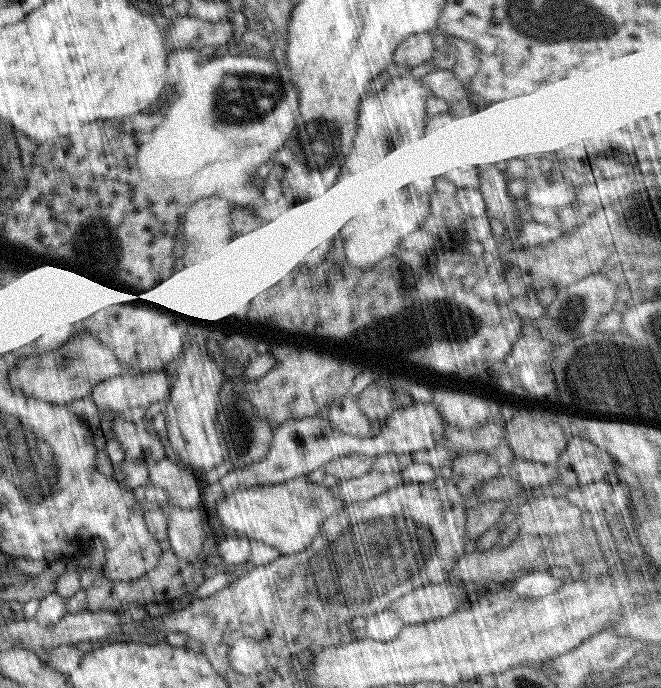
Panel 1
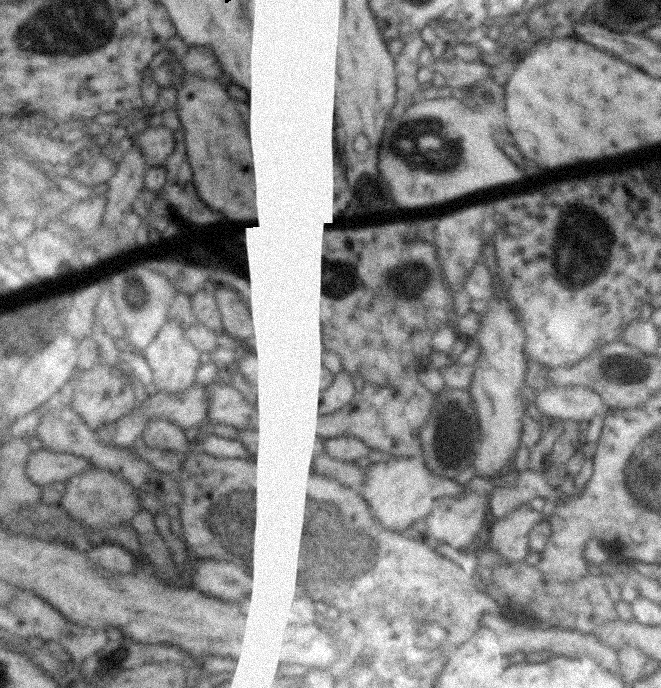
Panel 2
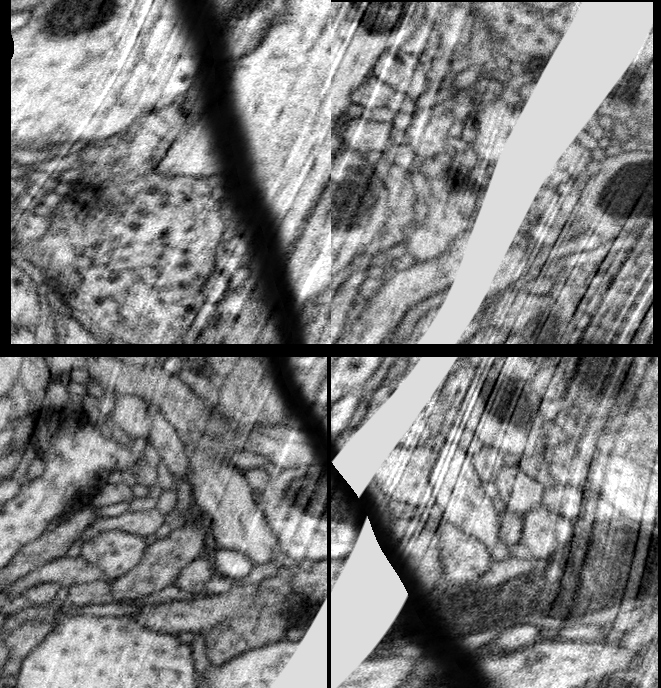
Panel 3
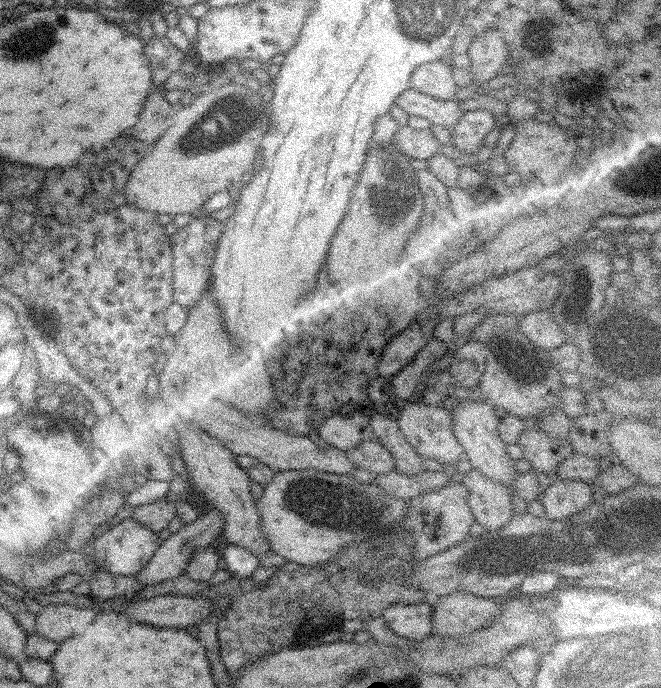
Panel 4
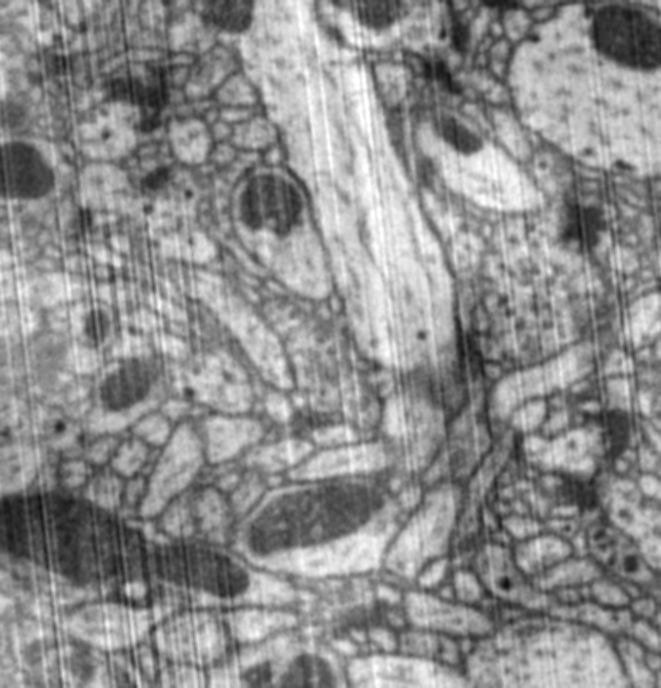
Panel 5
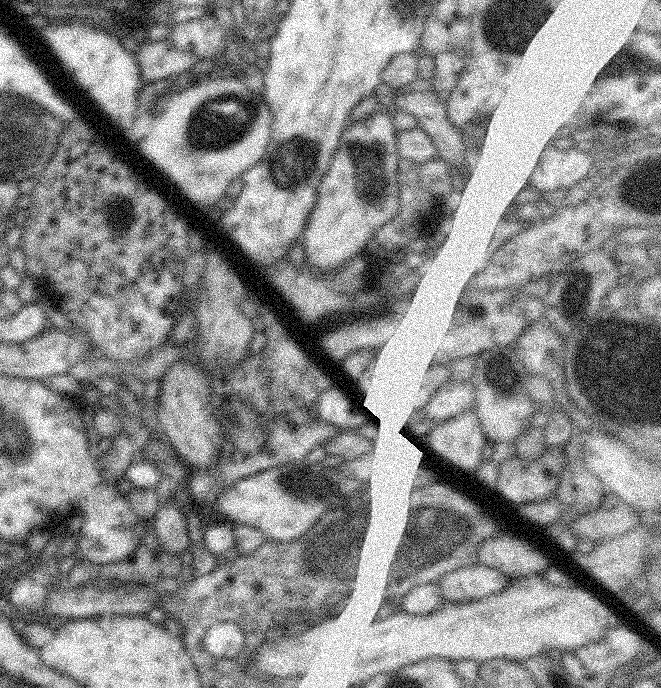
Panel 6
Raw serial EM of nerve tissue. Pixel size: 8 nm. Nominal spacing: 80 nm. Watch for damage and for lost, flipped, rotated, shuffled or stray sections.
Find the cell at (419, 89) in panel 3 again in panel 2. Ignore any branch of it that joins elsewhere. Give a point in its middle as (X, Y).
(203, 61)

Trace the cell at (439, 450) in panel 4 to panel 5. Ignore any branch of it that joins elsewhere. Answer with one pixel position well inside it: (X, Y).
(227, 438)

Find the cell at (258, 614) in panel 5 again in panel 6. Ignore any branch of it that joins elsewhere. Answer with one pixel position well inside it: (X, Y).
(421, 600)

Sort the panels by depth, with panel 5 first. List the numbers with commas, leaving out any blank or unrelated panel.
5, 3, 4, 6, 1, 2

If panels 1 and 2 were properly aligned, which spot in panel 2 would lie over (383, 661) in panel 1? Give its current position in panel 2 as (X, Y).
(292, 642)

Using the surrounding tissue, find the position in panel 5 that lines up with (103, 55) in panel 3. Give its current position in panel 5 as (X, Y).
(602, 81)

